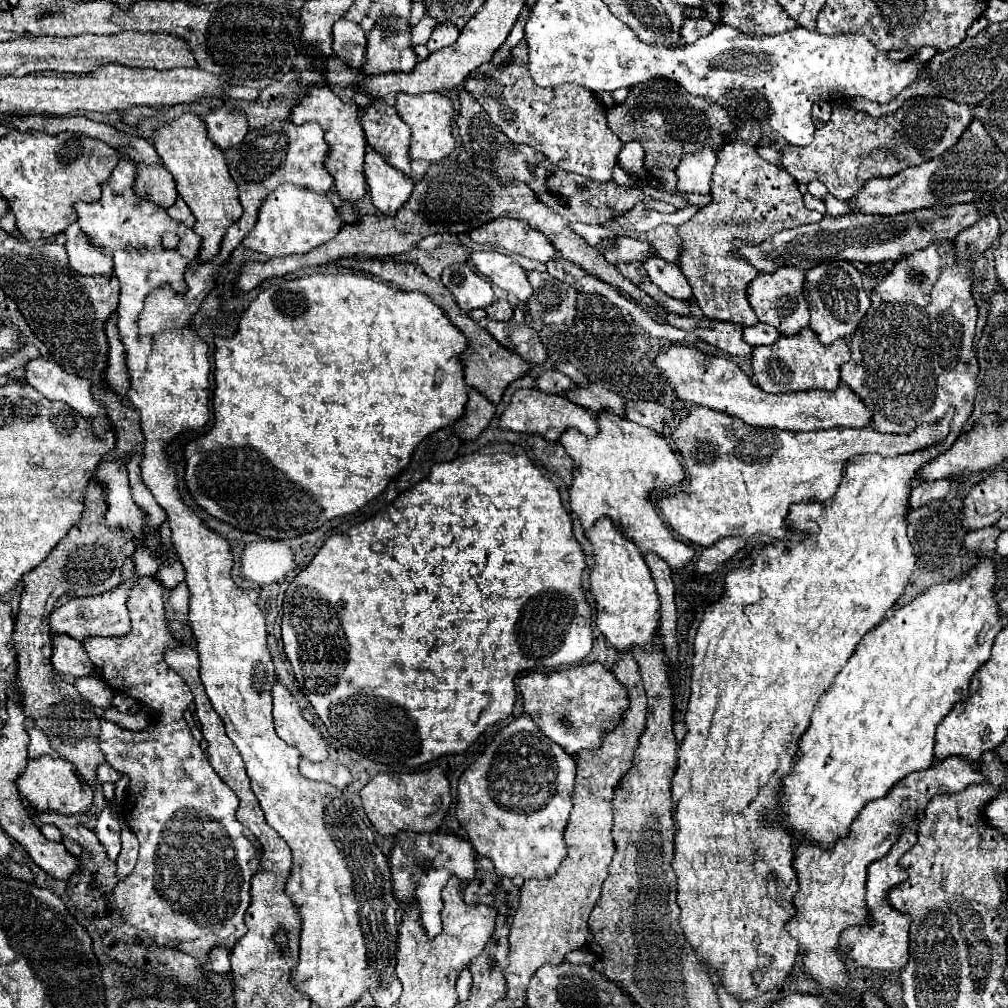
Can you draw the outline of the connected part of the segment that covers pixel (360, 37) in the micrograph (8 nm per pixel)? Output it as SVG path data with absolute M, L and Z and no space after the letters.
M340 19L334 23L334 55L338 55L344 63L350 63L350 67L364 67L366 63L366 33L358 23Z

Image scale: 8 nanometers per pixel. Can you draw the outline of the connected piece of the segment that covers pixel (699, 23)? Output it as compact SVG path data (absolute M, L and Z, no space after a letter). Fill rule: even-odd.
M686 17L682 27L680 27L680 35L686 43L694 43L698 37L708 35L714 29L714 25L708 19L690 19Z

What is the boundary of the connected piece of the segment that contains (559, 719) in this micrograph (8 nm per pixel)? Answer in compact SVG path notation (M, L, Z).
M600 663L578 665L554 673L528 673L518 679L518 687L524 699L524 711L532 715L534 723L548 739L570 755L582 749L598 749L604 735L618 727L618 721L622 721L628 709L626 687Z

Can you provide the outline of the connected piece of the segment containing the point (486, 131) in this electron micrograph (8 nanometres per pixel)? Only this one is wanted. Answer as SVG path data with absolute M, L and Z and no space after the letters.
M460 91L458 103L460 103L460 111L458 111L456 123L460 129L462 145L464 145L466 153L474 159L474 165L482 167L484 171L492 171L492 173L500 175L502 183L508 183L510 179L526 183L534 191L534 195L538 197L540 203L544 203L546 207L552 207L552 211L560 213L566 221L580 221L586 225L604 225L606 221L614 219L614 215L610 215L610 211L626 213L642 199L660 199L660 201L674 205L677 209L686 207L685 201L681 197L666 193L662 189L656 189L650 183L644 183L642 187L618 187L614 181L598 183L598 181L586 179L582 175L568 173L568 171L556 167L554 163L550 163L546 159L546 155L542 155L540 151L534 151L534 147L518 145L518 143L506 139L506 135L502 135L500 127L490 123L490 117L486 115L486 111L482 111L478 101L468 91Z

